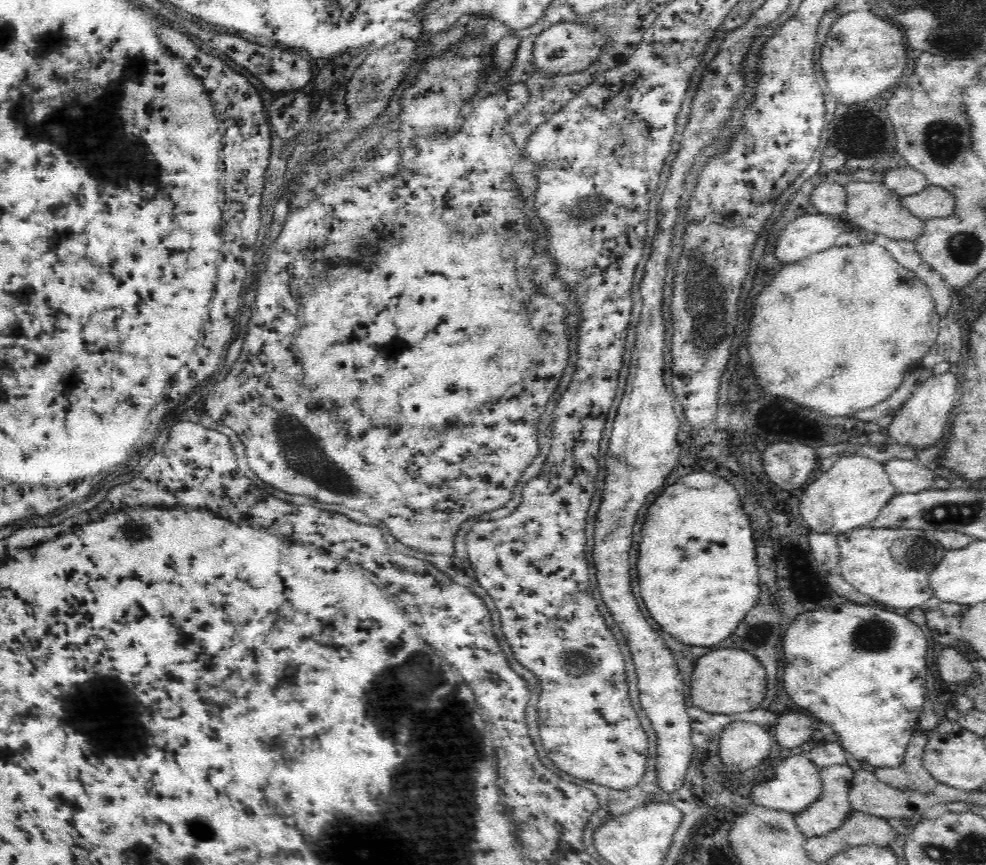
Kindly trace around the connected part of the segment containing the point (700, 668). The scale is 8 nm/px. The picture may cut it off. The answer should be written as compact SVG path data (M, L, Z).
M722 648L696 660L690 680L690 698L696 708L706 712L732 714L758 708L766 696L766 670L756 656L740 648Z

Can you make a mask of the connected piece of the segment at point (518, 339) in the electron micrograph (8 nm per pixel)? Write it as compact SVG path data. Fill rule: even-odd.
M524 82L510 84L504 92L500 92L500 96L490 96L486 104L482 104L484 100L478 100L478 96L470 96L460 90L456 110L452 110L452 116L448 116L448 134L432 132L432 136L418 136L412 142L408 140L408 144L400 140L400 146L404 148L402 152L406 152L406 158L402 158L400 162L402 172L384 172L384 144L380 144L376 154L368 156L368 160L362 160L360 168L354 168L348 176L344 174L340 180L334 180L332 184L316 186L318 200L302 206L300 210L290 212L282 234L272 244L268 252L266 272L258 280L258 296L252 304L252 320L244 342L244 350L232 366L232 370L228 372L228 376L220 384L216 384L206 398L208 416L218 424L230 426L234 432L238 432L240 440L246 444L248 466L256 472L260 480L288 494L308 494L314 496L318 502L344 504L348 508L362 510L370 518L382 520L396 536L396 540L428 554L452 556L454 536L464 520L472 518L474 514L502 508L512 498L518 478L538 454L538 444L534 444L536 422L538 416L544 412L552 392L556 390L556 384L560 382L568 360L568 332L564 324L564 306L556 304L552 298L538 296L532 292L532 270L526 274L518 274L518 266L528 268L534 244L532 238L526 234L528 226L524 226L526 218L522 214L522 200L518 198L514 178L506 170L508 164L504 164L508 160L520 158L522 150L516 150L516 144L508 136L504 136L504 124L508 122L512 112L522 108L524 90ZM330 210L332 220L336 222L324 222L326 218L322 216L322 212L328 212L330 216ZM316 224L342 224L346 230L338 232L334 226Z

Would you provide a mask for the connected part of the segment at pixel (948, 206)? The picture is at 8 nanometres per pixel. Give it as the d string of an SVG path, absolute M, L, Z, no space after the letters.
M929 183L922 192L902 197L904 206L921 219L944 218L953 214L956 197L943 185Z

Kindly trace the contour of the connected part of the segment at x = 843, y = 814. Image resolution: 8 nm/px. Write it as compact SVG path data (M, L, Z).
M835 764L818 770L820 796L808 808L794 814L800 834L807 839L824 836L836 830L852 814L848 802L848 786L854 771L847 764Z

